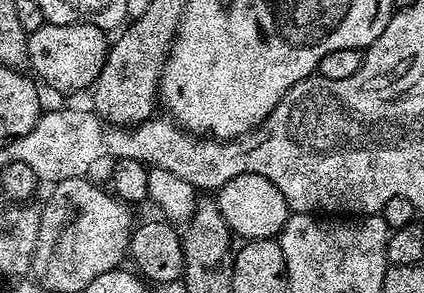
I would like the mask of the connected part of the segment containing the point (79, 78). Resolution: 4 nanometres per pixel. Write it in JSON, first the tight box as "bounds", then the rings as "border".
{"bounds":[27,22,111,92],"border":[[[46,22],[42,28],[28,33],[27,55],[29,55],[28,67],[37,71],[36,79],[42,85],[54,88],[57,92],[81,92],[92,89],[93,83],[99,78],[99,70],[103,70],[103,62],[109,53],[111,43],[106,29],[94,24],[50,24]]]}

